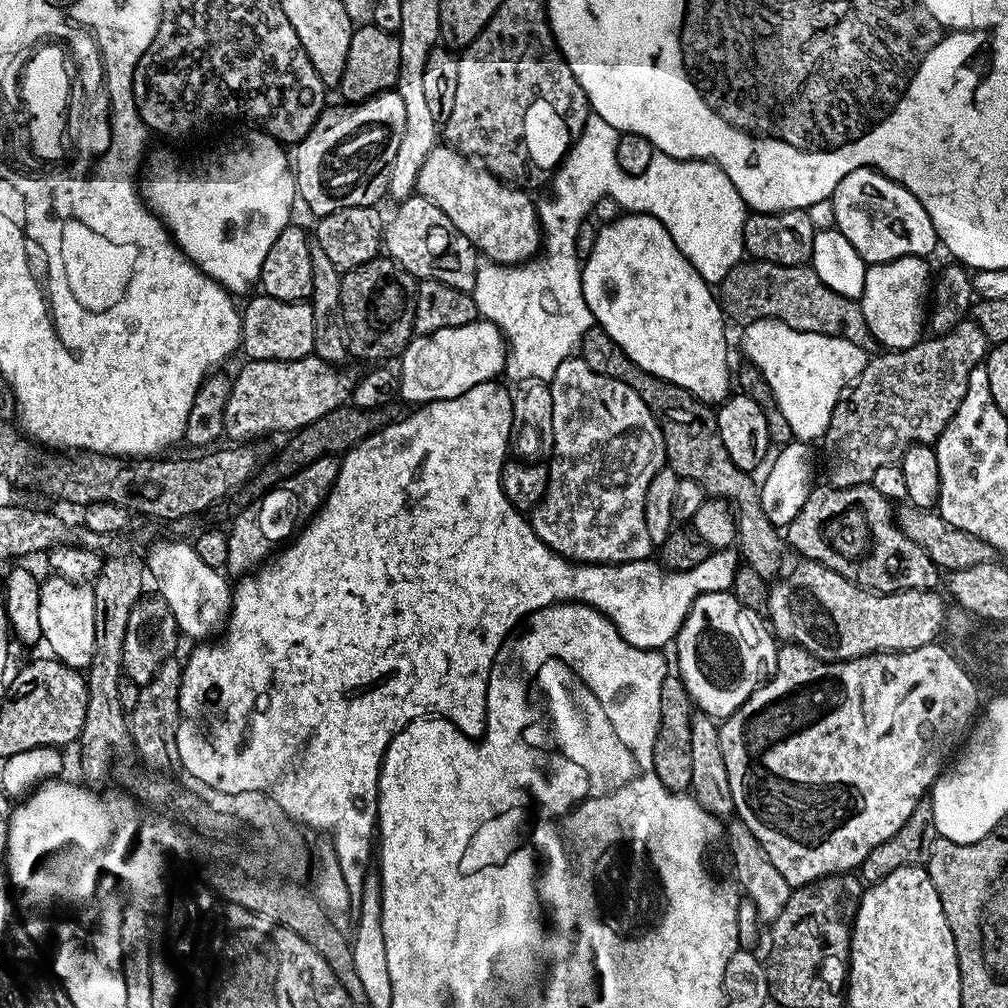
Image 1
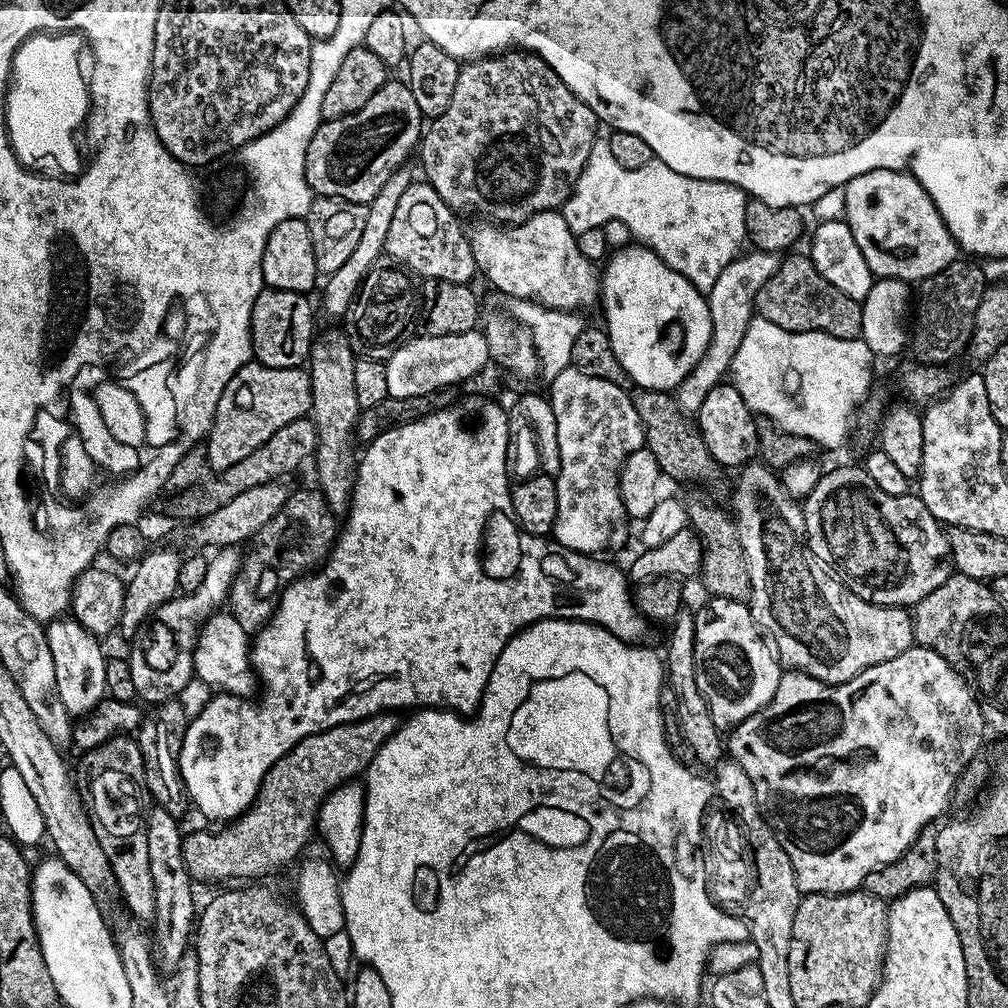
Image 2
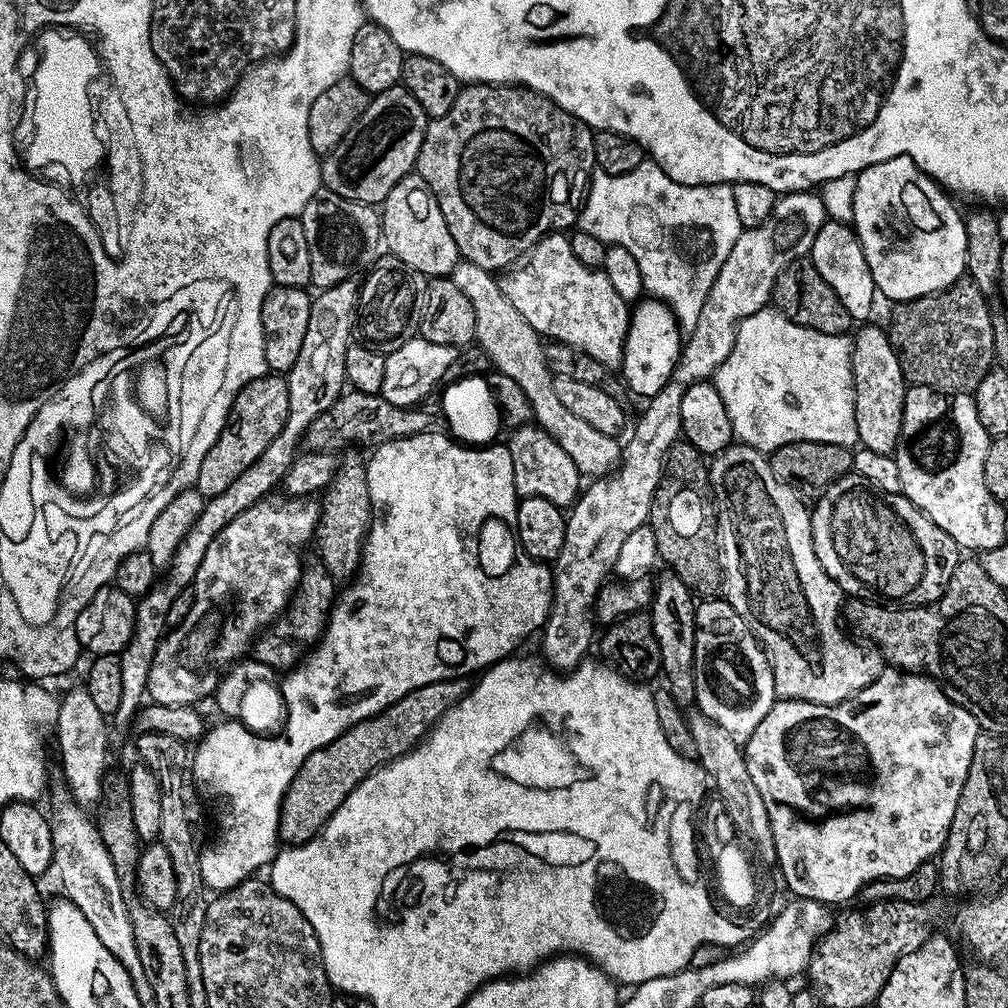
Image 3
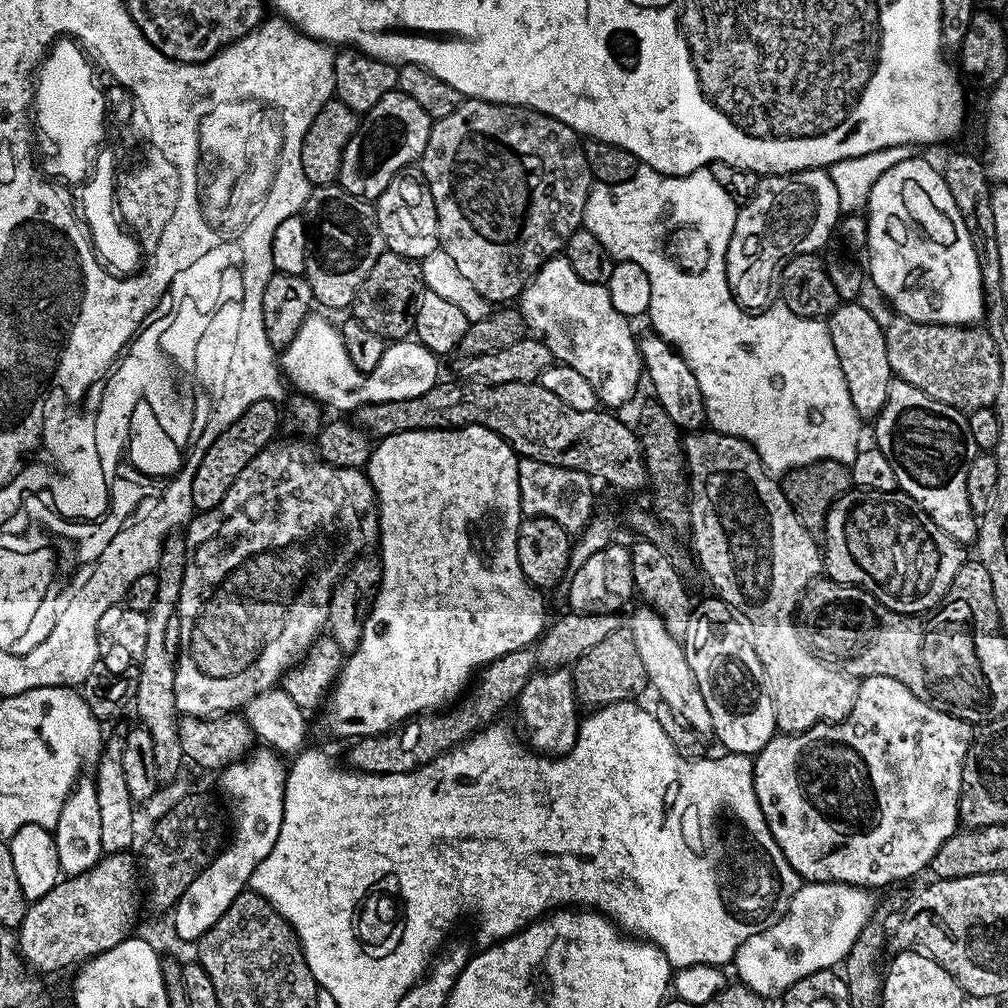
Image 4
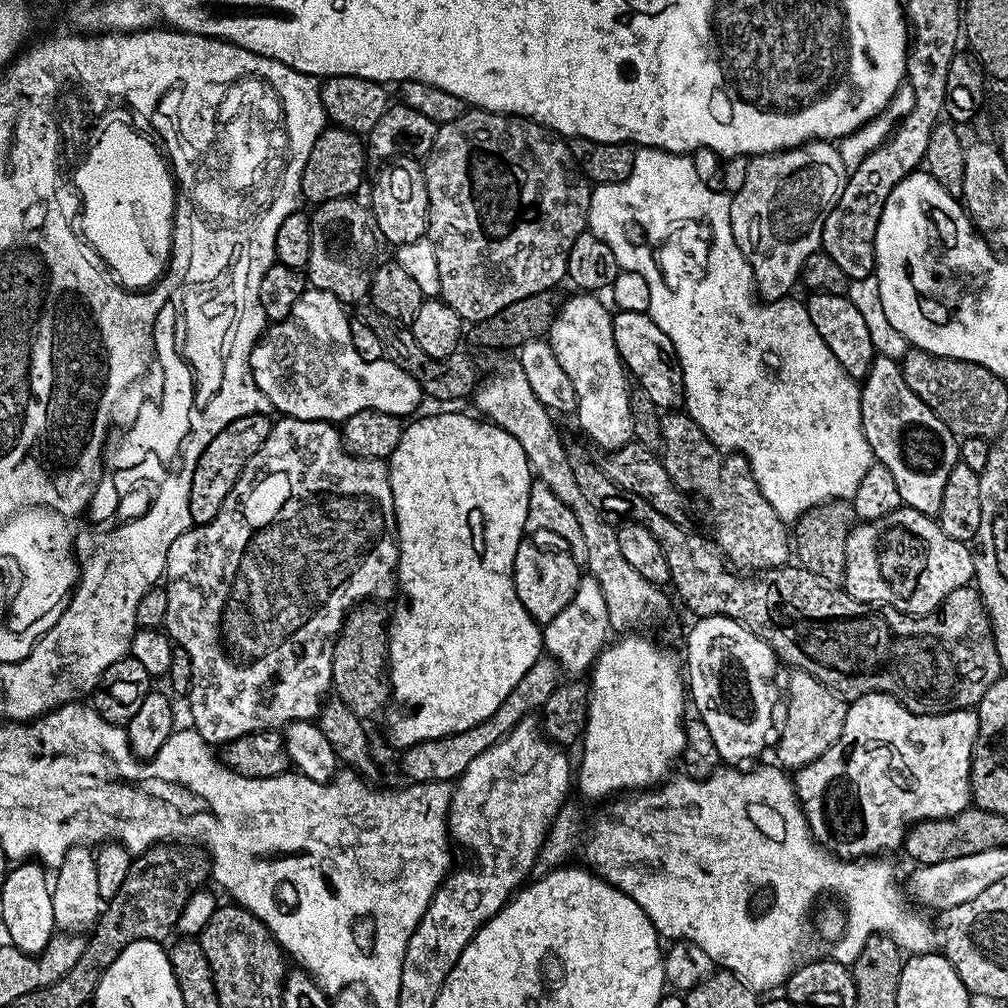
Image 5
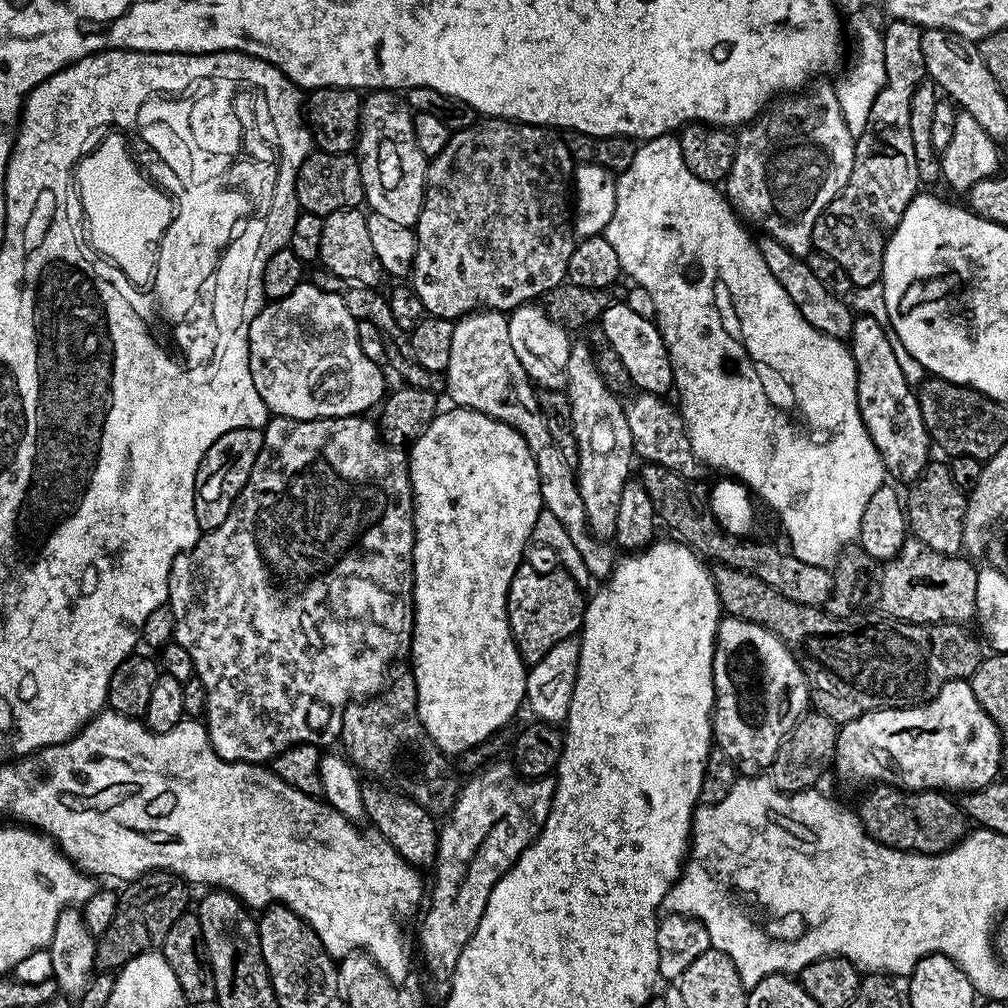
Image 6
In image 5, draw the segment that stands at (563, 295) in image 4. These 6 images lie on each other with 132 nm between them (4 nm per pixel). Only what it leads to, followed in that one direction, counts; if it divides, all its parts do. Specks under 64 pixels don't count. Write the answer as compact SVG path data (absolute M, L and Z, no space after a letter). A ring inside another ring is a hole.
M576 294L561 303L546 337L558 358L558 366L570 374L576 391L574 419L580 428L603 450L615 450L633 439L630 410L630 376L614 346L613 313L596 294Z

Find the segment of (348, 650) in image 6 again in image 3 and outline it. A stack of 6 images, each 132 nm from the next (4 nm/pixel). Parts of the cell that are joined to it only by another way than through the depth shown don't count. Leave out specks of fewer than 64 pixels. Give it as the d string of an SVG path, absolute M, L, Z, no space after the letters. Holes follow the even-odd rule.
M279 494L273 495L271 498L260 499L256 504L250 506L248 509L242 510L242 514L238 514L236 518L228 525L224 526L221 532L210 543L209 549L206 550L205 557L202 564L198 567L198 572L194 581L194 604L189 614L180 625L171 629L163 637L160 645L157 647L157 652L154 654L154 662L150 666L150 678L148 679L148 694L147 699L154 704L161 704L162 706L186 706L187 704L196 706L215 693L216 688L220 684L226 672L231 669L232 665L237 661L245 659L249 655L250 649L253 647L257 636L259 636L266 628L271 626L277 619L282 616L285 608L288 606L289 600L292 599L296 587L300 582L300 575L302 571L302 563L300 564L300 555L304 552L304 547L313 543L316 535L316 523L320 520L320 505L315 499L307 496L290 496Z

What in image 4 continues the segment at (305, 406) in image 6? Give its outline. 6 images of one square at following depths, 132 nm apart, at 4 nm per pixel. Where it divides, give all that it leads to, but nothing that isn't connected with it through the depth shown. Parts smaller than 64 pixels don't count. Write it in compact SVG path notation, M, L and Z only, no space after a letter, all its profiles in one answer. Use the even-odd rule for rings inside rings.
M309 314L304 319L304 325L298 334L294 334L294 342L286 345L278 356L283 379L291 387L293 384L297 393L307 394L320 402L328 399L334 407L351 413L363 404L418 398L418 394L426 394L426 390L438 382L439 376L436 375L440 372L441 361L435 352L422 346L415 338L389 343L382 354L382 362L378 362L372 372L365 374L358 371L348 355L338 350L337 329L328 328L327 318L316 315ZM340 388L344 388L344 392L340 392Z

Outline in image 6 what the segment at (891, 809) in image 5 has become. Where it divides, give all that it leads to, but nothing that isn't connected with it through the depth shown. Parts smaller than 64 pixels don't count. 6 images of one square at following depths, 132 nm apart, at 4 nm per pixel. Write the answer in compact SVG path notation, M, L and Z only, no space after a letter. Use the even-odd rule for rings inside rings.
M968 680L946 682L934 699L913 708L879 708L862 714L843 725L836 734L834 772L844 780L883 782L905 792L947 790L963 794L991 784L1001 775L1000 771L1000 731L990 714L982 710L978 698L974 698Z

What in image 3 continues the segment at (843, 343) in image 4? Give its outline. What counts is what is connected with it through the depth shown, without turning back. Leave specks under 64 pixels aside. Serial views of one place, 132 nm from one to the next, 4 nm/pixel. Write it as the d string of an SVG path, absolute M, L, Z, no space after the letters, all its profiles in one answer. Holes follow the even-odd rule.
M883 327L864 328L858 332L851 337L856 438L863 447L877 451L878 454L892 454L895 453L902 430L902 410L906 391L902 366Z

